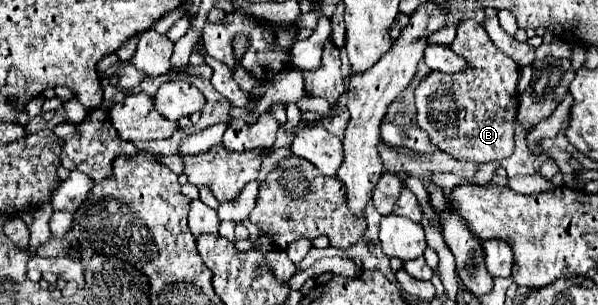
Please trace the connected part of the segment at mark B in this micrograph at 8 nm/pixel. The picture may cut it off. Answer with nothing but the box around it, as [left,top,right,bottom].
[415,19,519,163]

